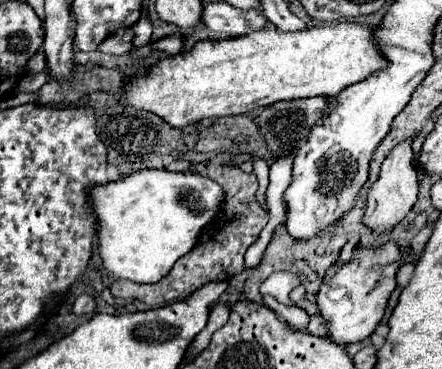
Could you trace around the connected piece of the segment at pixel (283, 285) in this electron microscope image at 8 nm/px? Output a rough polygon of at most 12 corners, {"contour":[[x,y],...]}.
{"contour":[[279,271],[260,286],[286,306],[298,306],[289,298],[300,284],[296,274]]}

